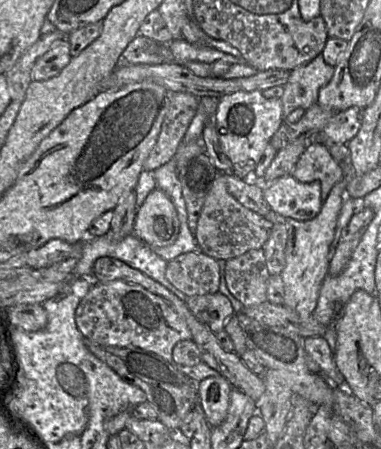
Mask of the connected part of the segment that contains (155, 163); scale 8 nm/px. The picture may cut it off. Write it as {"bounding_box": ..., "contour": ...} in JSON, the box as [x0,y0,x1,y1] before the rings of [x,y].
{"bounding_box":[143,92,199,171],"contour":[[[166,92],[166,113],[156,143],[143,162],[143,170],[154,171],[170,161],[194,118],[199,98],[185,92]]]}

